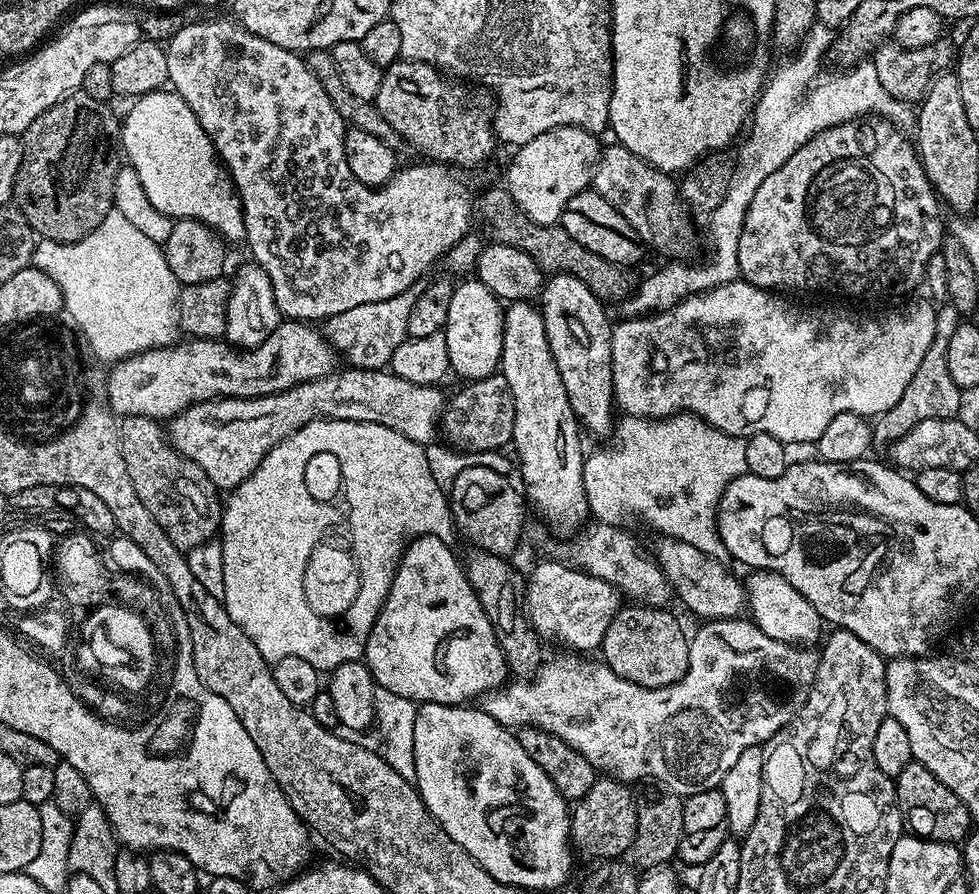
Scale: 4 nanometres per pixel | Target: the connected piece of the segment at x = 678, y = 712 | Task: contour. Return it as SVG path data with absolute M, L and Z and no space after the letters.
M748 618L709 620L699 626L701 628L696 633L691 633L688 641L690 662L686 674L681 680L675 680L673 684L667 684L661 688L647 688L646 686L638 686L629 680L623 680L621 676L616 676L614 670L610 670L608 665L603 662L595 664L592 660L552 660L549 664L548 661L541 663L535 676L513 679L507 686L501 686L495 692L488 693L487 696L483 697L482 707L485 712L490 714L490 718L497 720L506 729L519 730L525 726L541 728L558 738L562 738L562 742L577 748L582 754L582 758L586 758L586 762L595 766L597 773L614 776L617 780L625 782L644 780L649 772L658 783L668 787L665 789L669 793L681 798L693 796L702 790L719 788L720 783L726 778L726 770L730 770L730 766L734 766L734 762L738 762L742 750L767 745L772 737L777 736L780 731L787 729L793 723L794 717L792 715L799 710L800 704L802 708L802 705L807 701L808 689L816 680L818 656L815 651L812 652L807 647L778 642L774 638L762 634L762 630L756 623Z

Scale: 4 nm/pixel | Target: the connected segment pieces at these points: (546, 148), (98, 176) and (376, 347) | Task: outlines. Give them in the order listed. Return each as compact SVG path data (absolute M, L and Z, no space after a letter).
M558 126L530 138L530 142L519 145L508 164L506 187L513 202L524 211L534 223L555 224L562 210L574 194L585 191L592 183L592 173L602 151L597 137L578 126Z
M77 90L59 100L22 133L22 162L18 166L16 185L12 191L15 207L28 221L37 234L45 240L59 244L73 244L86 238L114 211L114 178L118 167L112 161L111 136L119 137L122 132L118 116L111 112L109 105L95 101L84 91Z
M410 287L394 298L366 302L366 306L354 306L354 310L342 310L342 314L334 314L323 321L324 337L343 359L344 356L348 359L351 367L383 369L391 365L393 354L400 351L400 343L409 339L408 319L417 295L417 289Z

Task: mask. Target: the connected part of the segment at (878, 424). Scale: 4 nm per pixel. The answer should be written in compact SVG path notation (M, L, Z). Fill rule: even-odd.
M944 302L937 307L934 322L934 342L930 342L930 350L926 350L926 358L918 365L914 378L906 385L902 398L890 406L881 416L875 417L872 424L872 443L877 449L887 449L906 430L910 430L918 422L926 422L930 418L957 419L960 413L960 396L962 389L950 378L950 370L946 367L946 349L950 347L950 338L954 330L962 323L962 314L950 302Z

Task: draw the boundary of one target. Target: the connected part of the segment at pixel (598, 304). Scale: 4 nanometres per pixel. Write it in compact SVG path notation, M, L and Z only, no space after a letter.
M558 272L545 279L542 291L538 296L538 307L544 325L546 338L550 342L550 354L554 354L554 362L558 362L558 374L562 374L562 386L566 386L566 394L570 398L570 406L574 410L577 421L585 429L588 428L596 436L604 436L613 431L614 395L612 393L612 329L608 324L608 316L604 313L605 305L592 293L590 286L582 282L582 278L574 278L574 274Z

